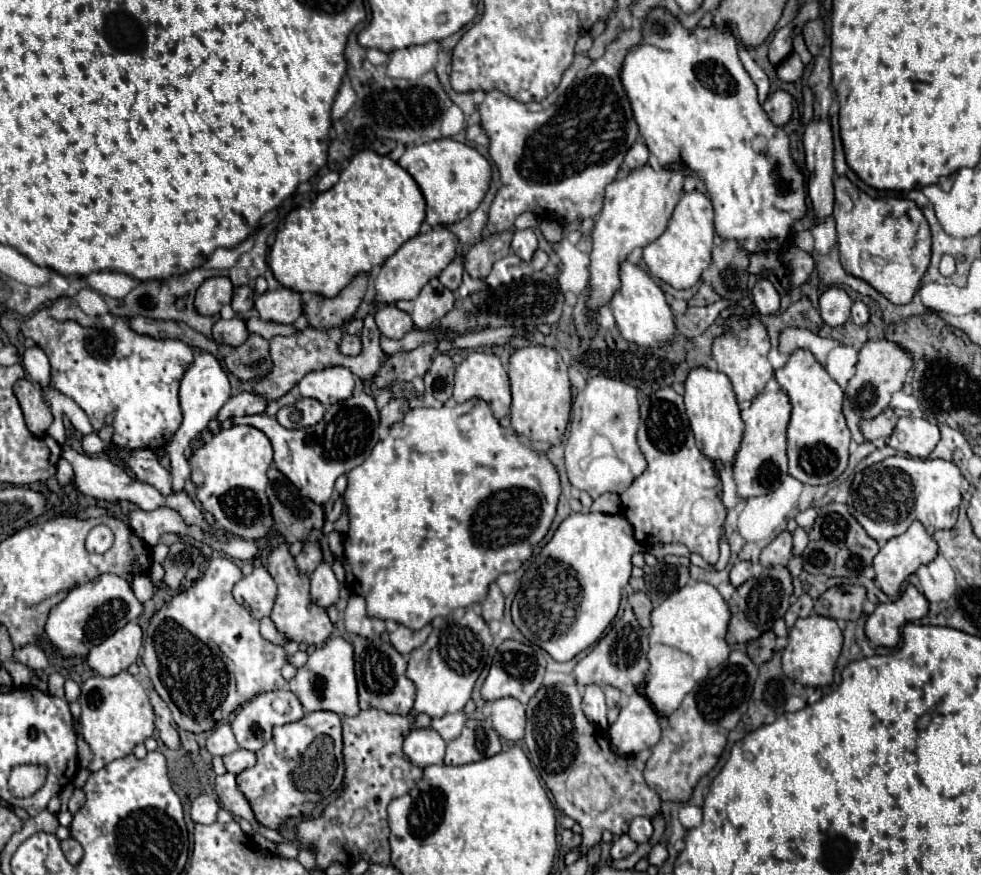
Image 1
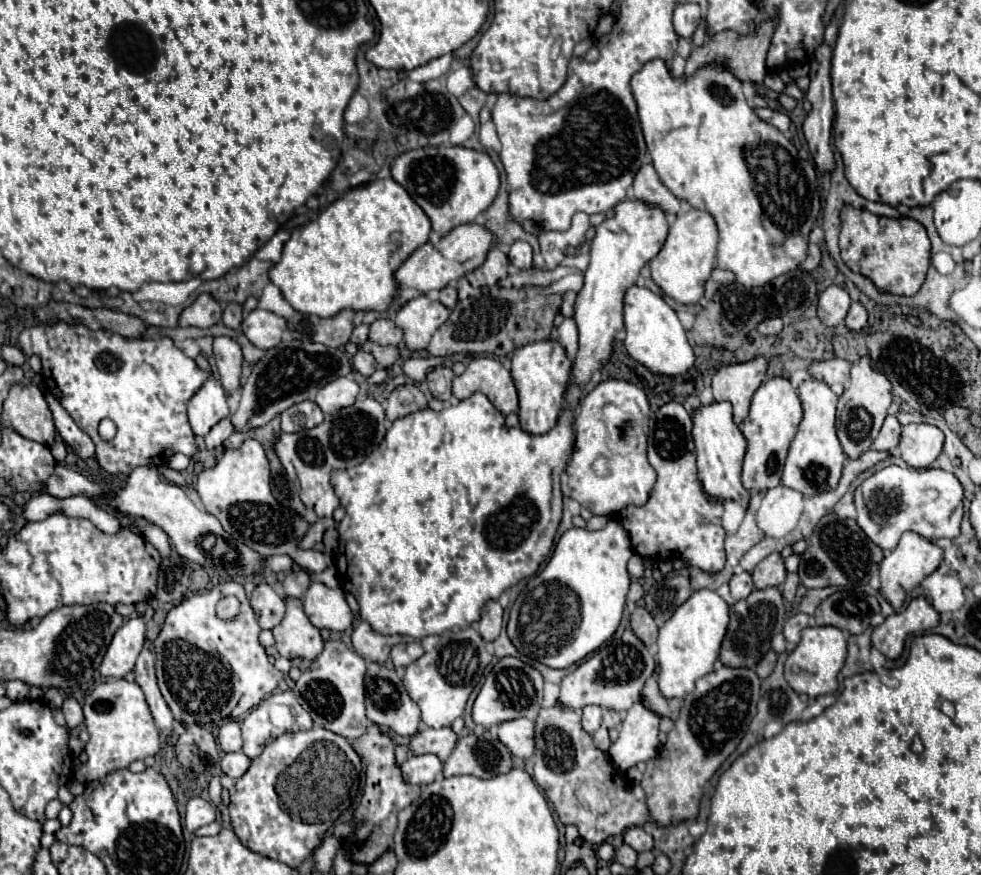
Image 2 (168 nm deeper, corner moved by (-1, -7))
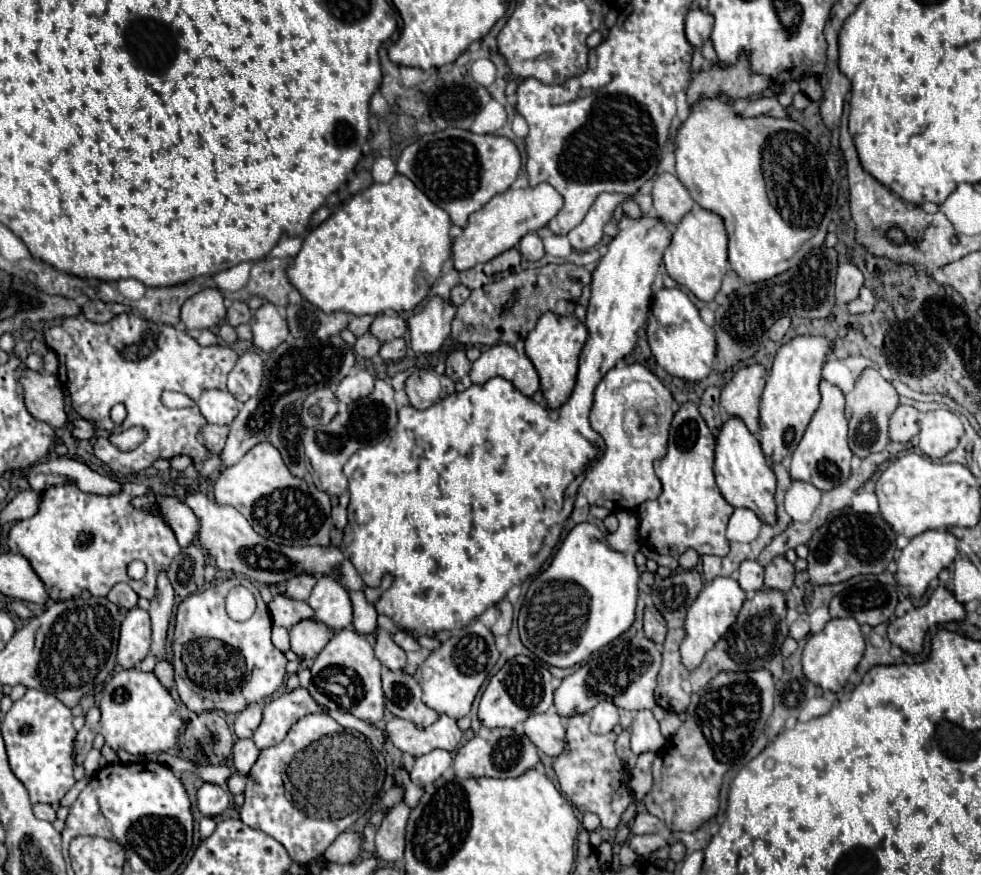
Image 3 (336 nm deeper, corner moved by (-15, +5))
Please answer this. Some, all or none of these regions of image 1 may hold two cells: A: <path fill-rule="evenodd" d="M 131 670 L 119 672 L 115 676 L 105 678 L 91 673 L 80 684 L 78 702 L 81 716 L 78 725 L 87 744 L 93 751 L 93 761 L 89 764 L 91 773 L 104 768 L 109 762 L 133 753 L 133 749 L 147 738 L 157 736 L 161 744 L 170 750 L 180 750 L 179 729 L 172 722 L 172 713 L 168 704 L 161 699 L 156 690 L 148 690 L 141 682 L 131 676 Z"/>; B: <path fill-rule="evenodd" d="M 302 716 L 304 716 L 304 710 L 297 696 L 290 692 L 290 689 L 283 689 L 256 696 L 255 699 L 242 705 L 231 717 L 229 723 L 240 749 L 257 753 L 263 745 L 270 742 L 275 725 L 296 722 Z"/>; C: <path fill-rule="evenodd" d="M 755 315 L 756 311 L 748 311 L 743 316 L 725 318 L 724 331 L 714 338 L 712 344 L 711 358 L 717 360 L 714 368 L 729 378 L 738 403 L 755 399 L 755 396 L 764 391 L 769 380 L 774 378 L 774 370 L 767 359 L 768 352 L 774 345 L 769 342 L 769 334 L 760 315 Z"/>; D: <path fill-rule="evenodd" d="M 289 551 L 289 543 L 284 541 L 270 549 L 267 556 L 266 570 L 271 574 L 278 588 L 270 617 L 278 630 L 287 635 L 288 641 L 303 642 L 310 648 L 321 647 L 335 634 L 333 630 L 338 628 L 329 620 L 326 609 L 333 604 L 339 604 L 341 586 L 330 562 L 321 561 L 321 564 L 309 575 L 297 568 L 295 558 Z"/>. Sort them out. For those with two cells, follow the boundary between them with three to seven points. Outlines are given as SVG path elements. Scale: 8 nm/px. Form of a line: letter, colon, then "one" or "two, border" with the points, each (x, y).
A: two, border (149, 690), (149, 702), (153, 708), (153, 724), (156, 734)
B: one
C: one
D: two, border (310, 575), (309, 595), (325, 609)

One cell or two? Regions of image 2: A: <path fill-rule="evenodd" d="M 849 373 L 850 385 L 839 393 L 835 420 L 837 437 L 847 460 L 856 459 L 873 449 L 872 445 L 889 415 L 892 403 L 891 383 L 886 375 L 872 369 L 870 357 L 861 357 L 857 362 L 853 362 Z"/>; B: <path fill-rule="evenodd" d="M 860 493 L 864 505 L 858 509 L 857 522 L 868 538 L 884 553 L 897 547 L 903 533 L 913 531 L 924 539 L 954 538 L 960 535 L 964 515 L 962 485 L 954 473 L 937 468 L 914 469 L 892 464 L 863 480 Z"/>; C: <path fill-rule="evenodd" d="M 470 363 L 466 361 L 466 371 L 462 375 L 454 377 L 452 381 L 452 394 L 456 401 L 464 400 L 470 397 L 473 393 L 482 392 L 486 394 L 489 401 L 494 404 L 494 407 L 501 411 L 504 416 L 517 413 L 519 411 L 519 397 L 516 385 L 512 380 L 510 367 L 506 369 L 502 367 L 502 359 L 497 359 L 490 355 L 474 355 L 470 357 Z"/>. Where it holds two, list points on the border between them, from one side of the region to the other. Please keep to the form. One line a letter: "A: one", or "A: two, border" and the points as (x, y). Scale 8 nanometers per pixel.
A: one
B: one
C: one

